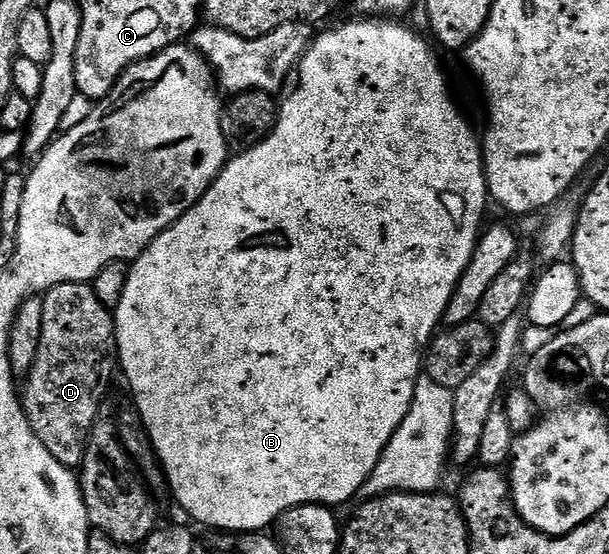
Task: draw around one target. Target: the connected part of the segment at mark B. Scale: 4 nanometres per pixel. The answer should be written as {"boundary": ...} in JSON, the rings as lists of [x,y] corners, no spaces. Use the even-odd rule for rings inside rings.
{"boundary":[[[366,16],[358,21],[362,22],[346,22],[343,26],[328,31],[327,34],[319,33],[315,37],[309,50],[298,63],[296,74],[297,77],[302,77],[298,82],[298,87],[286,99],[281,99],[278,120],[274,123],[274,129],[255,146],[235,153],[218,173],[217,180],[208,188],[203,198],[165,232],[158,234],[149,248],[131,263],[128,284],[125,285],[121,302],[118,303],[112,314],[114,339],[118,342],[116,358],[117,361],[122,361],[122,370],[126,373],[126,380],[140,414],[139,421],[149,435],[150,444],[165,475],[165,485],[174,493],[175,500],[182,505],[182,510],[188,517],[195,518],[200,525],[211,526],[214,530],[262,532],[273,527],[278,517],[284,512],[297,506],[316,504],[338,508],[341,502],[362,494],[362,486],[368,480],[368,476],[372,476],[372,468],[376,468],[388,440],[392,440],[396,428],[400,428],[404,416],[408,416],[414,389],[424,370],[424,355],[436,331],[443,325],[448,304],[452,300],[458,281],[464,276],[472,260],[474,249],[478,246],[480,231],[483,229],[482,217],[486,214],[488,191],[486,163],[482,156],[480,134],[479,131],[476,132],[470,127],[469,120],[462,115],[461,108],[454,103],[450,82],[446,79],[445,72],[442,71],[442,62],[434,55],[435,47],[433,45],[430,47],[416,31],[409,30],[402,20],[391,20],[386,16]]]}

